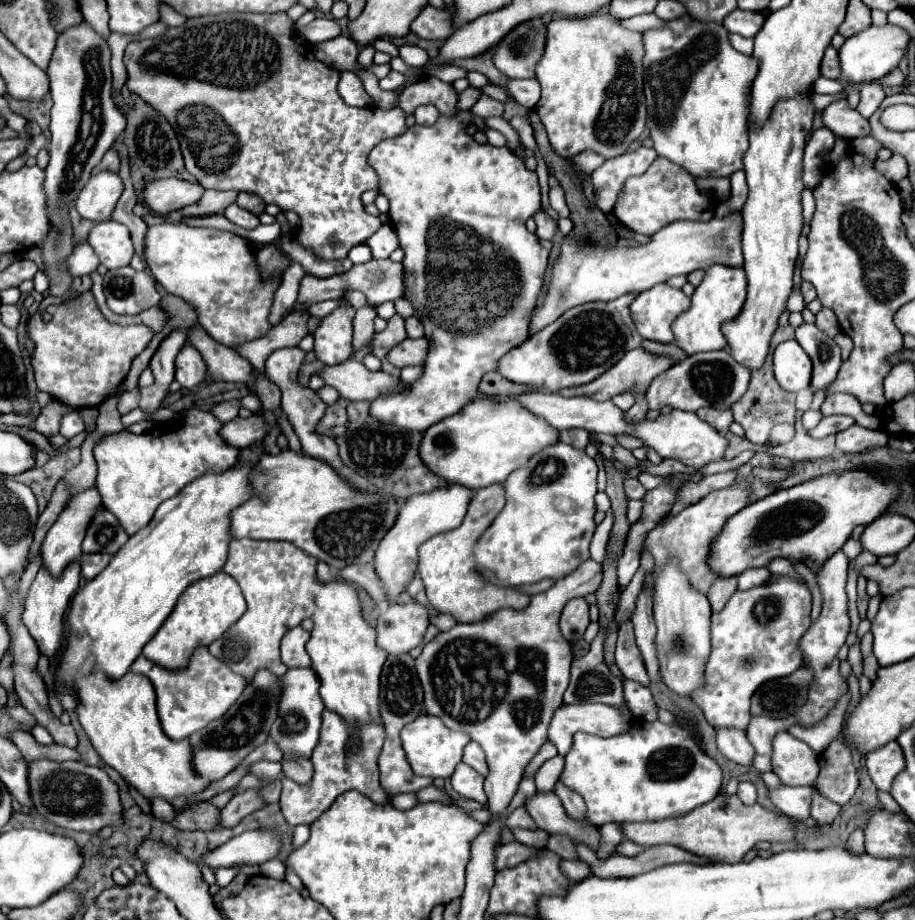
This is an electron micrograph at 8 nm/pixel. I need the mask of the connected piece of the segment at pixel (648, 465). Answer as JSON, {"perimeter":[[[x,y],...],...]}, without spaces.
{"perimeter":[[[642,460],[640,462],[640,468],[642,468],[642,472],[646,472],[646,474],[652,474],[652,476],[662,476],[662,478],[666,478],[666,476],[672,476],[672,474],[678,474],[678,472],[694,472],[694,470],[698,470],[698,468],[690,468],[690,466],[686,466],[686,464],[682,464],[682,462],[678,462],[678,460],[662,460],[660,464],[652,464],[650,460]]]}

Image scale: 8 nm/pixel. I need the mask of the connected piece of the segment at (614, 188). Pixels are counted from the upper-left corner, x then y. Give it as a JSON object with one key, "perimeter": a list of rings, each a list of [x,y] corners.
{"perimeter":[[[638,148],[624,156],[606,160],[600,168],[592,172],[592,182],[596,190],[596,206],[608,214],[616,202],[616,196],[628,176],[644,174],[656,158],[654,148]]]}

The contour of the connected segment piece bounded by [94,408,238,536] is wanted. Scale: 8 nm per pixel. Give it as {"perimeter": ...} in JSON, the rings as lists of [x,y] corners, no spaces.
{"perimeter":[[[192,408],[186,416],[156,424],[146,434],[136,436],[122,430],[104,436],[94,446],[94,458],[98,462],[96,488],[102,496],[104,508],[120,520],[130,536],[142,530],[152,520],[156,508],[164,500],[178,496],[186,484],[208,472],[218,474],[236,464],[238,450],[224,444],[218,434],[220,426],[222,422],[210,412]]]}

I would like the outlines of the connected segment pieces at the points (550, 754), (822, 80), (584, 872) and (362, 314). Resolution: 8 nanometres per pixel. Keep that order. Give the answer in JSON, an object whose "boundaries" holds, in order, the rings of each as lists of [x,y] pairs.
{"boundaries":[[[[546,742],[540,750],[538,750],[538,754],[530,760],[530,764],[528,764],[528,768],[524,770],[524,776],[534,776],[536,774],[536,770],[548,760],[548,758],[554,758],[558,752],[556,752],[556,748],[550,744],[550,742]]],[[[820,76],[814,84],[814,92],[817,94],[837,94],[843,90],[842,83]]],[[[562,860],[560,862],[560,870],[564,872],[564,876],[570,882],[582,880],[582,878],[586,878],[590,874],[590,866],[586,862],[568,862],[568,860]]],[[[368,302],[362,308],[356,308],[354,314],[354,350],[358,350],[368,338],[374,334],[374,318],[376,318],[376,308]]]]}

